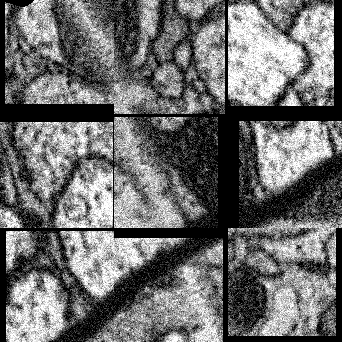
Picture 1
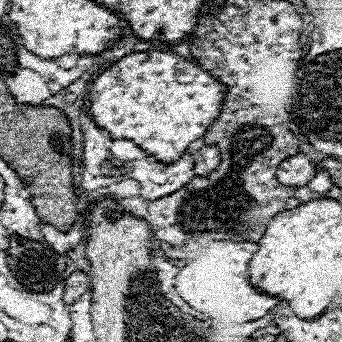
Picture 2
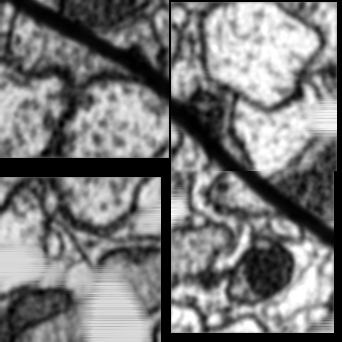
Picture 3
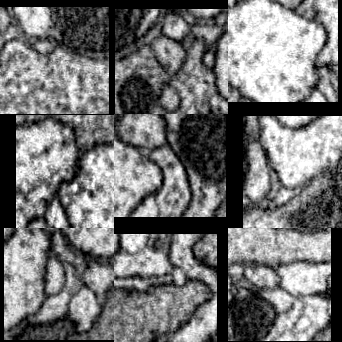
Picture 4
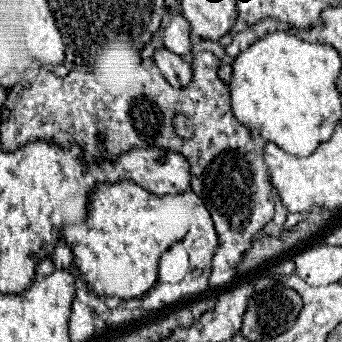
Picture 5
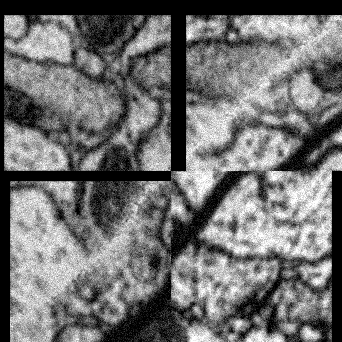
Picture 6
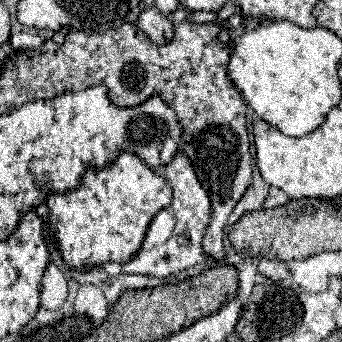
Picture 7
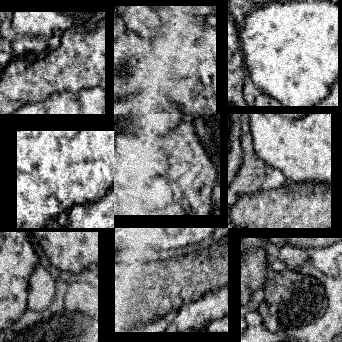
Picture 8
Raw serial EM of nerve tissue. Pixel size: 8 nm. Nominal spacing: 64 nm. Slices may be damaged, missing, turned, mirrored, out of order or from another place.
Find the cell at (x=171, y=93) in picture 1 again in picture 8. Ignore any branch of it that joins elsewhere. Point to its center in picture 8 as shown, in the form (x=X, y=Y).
(x=140, y=19)

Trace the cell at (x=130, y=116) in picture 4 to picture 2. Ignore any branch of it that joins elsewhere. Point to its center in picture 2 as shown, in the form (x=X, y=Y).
(x=205, y=161)

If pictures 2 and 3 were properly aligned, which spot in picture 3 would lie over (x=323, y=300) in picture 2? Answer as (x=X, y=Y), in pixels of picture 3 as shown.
(x=298, y=29)

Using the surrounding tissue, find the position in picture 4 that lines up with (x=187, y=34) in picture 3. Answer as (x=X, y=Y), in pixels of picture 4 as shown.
(x=195, y=53)

